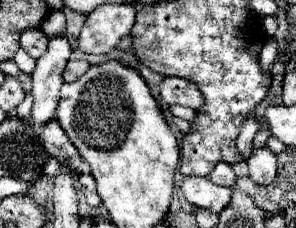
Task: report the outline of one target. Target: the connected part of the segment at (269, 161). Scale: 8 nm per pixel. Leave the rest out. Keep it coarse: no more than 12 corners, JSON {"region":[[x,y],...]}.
{"region":[[254,148],[248,158],[250,178],[270,184],[276,178],[276,154]]}

